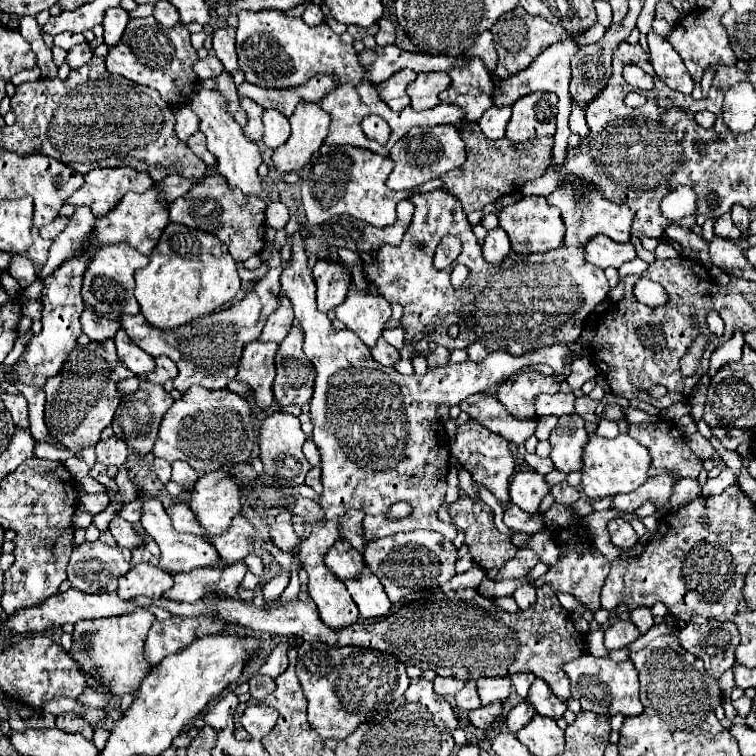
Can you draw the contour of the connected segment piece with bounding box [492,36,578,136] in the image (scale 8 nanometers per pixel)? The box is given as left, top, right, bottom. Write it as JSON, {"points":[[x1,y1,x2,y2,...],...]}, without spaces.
{"points":[[570,36,564,44,552,44,552,48,546,48,524,72,518,72,516,76,508,76,504,80,500,80,498,86,494,86,492,90,492,102,494,106,502,108,502,106,512,106,518,98,542,90,542,92,554,92,560,102,558,102,558,130,556,134,562,136,570,136,570,128,568,128,568,118,572,112,572,102,570,102,570,92,568,92,568,80,570,80,570,60,572,56,578,52,576,46,576,38]]}

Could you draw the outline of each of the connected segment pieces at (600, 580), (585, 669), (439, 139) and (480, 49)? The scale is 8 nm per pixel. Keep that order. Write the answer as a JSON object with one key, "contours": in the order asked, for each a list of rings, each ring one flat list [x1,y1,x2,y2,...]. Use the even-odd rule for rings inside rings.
{"contours":[[[574,524,566,530,560,530,556,536,556,544,562,550,558,564,552,566,544,576,534,580,532,584,536,588,540,588,542,584,550,584,556,592,568,592,568,594,576,596,592,612,600,610,600,588,604,586,604,580,610,572,610,562,596,550,596,546,592,544,592,538,588,536,588,532,582,524]],[[584,654,572,662,564,664,564,672,572,680,572,698,582,704,582,710,590,710,596,714,622,714,622,716,638,716,644,712,642,702,638,700,638,676,636,668,630,660,614,662,610,658,594,658,592,654]],[[428,126,428,128,412,128,406,136,402,136,390,150,390,158,394,160,394,170,390,178,386,180,386,186,390,190,406,192,414,190,416,186,440,178,442,174,460,168,466,162,466,150,464,142,460,138,460,132,452,126]],[[482,32,476,40,476,44,466,52,466,54,474,54,474,56,480,56,486,64,486,68,490,72,496,72,496,64,498,64,498,54,494,50,494,40,492,40,492,34,490,32]]]}

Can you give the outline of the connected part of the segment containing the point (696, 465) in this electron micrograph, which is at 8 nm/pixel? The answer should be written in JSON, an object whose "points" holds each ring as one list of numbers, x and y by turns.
{"points":[[628,422,628,434,632,438,636,438,642,446,648,448,652,464,648,470,648,476,660,476,660,474,672,474,674,478,698,478,700,470,702,470,702,460,690,450,690,446,686,444,684,436,676,424,672,422,642,422,642,424,632,424]]}

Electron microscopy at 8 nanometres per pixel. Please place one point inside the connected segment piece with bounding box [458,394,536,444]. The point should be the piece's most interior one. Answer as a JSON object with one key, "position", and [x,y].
{"position":[487,410]}

